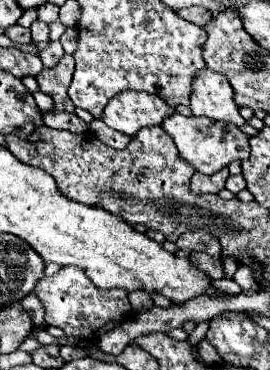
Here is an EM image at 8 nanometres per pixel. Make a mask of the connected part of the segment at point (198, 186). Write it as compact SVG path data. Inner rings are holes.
M220 169L214 175L202 175L202 173L194 173L192 181L190 181L190 189L194 193L218 193L220 189L224 189L226 177L228 177L228 169Z

